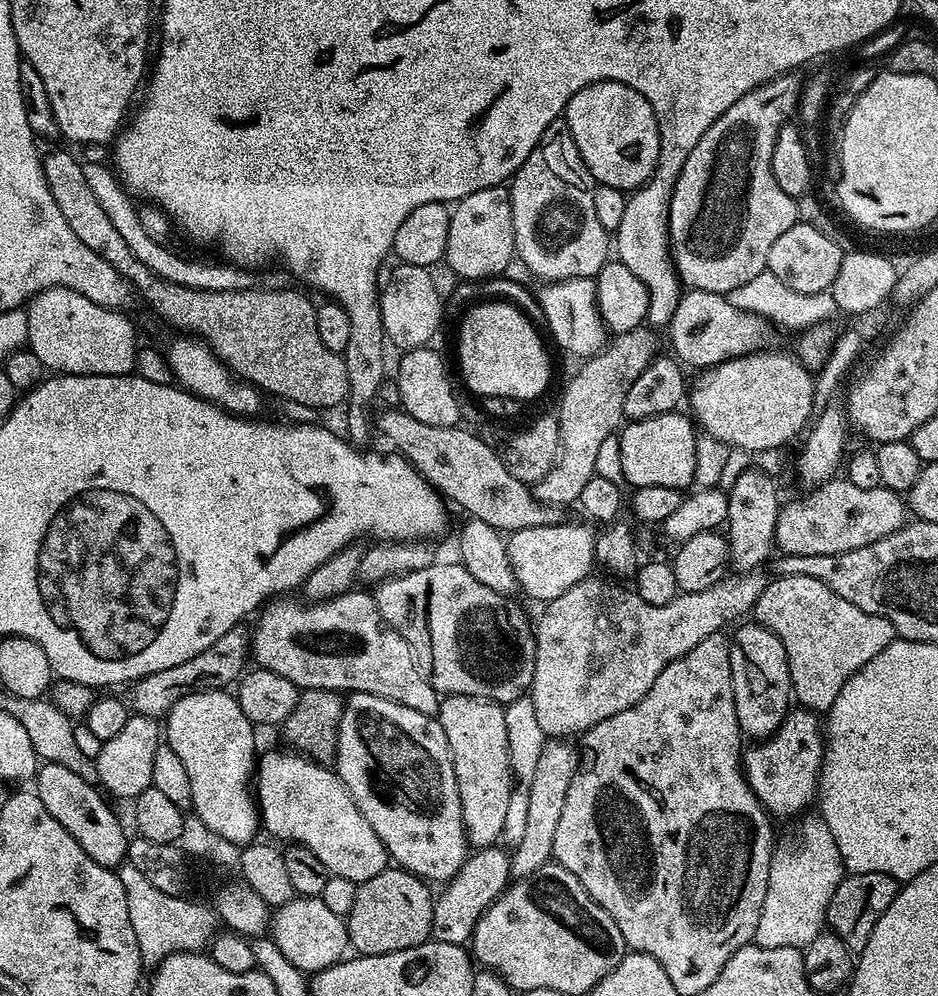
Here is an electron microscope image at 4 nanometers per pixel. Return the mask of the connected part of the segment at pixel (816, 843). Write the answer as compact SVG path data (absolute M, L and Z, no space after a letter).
M818 814L799 817L796 837L785 848L777 847L772 854L770 874L766 886L766 898L762 902L762 914L754 942L758 946L790 946L803 949L820 932L825 931L830 898L843 882L846 869L842 854L838 854L838 842Z

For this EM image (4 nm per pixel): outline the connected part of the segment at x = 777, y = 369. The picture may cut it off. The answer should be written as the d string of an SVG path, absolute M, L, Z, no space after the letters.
M761 350L751 352L749 356L735 356L733 360L725 360L714 368L701 371L696 381L690 384L690 404L695 423L707 435L727 444L729 449L741 448L748 452L760 452L771 448L783 449L796 435L803 433L813 419L812 403L816 400L818 389L809 369L796 359L795 355L784 352Z

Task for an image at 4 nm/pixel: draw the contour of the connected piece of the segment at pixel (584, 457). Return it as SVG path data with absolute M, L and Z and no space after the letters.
M644 324L635 327L634 330L617 333L611 337L611 340L599 354L591 356L581 363L583 365L580 370L571 378L569 384L564 388L564 393L560 396L560 412L558 411L560 454L556 457L556 465L534 486L534 495L540 503L565 506L564 504L575 505L579 501L586 482L590 482L590 478L597 475L596 459L599 458L604 443L611 438L612 431L614 431L614 436L625 419L624 403L630 386L659 353L657 336L659 335L655 329Z

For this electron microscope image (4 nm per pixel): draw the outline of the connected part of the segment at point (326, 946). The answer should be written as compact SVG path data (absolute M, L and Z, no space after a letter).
M296 896L290 902L279 905L270 916L270 937L276 943L276 952L289 960L295 968L305 974L315 974L334 966L349 955L348 926L345 917L334 914L318 896Z

